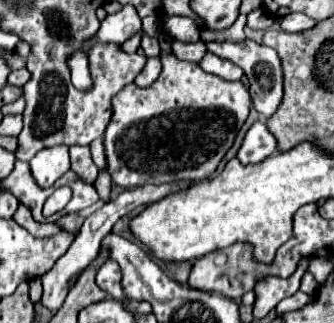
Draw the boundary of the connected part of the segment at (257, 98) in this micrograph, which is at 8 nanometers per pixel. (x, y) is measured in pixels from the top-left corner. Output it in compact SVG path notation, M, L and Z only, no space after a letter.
M244 39L240 43L208 41L206 49L218 57L234 61L236 65L240 65L244 69L244 73L250 81L250 97L252 97L252 103L258 113L262 113L264 117L270 117L276 111L276 107L280 105L280 99L282 99L282 67L280 67L280 57L274 49L270 49L262 43L256 43L252 39Z

